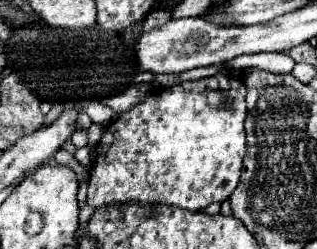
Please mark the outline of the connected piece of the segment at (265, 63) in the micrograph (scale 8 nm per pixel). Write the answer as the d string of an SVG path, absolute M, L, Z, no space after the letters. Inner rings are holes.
M256 53L256 55L242 55L232 61L226 61L222 67L226 69L264 69L270 73L292 73L294 69L294 59L286 53Z

